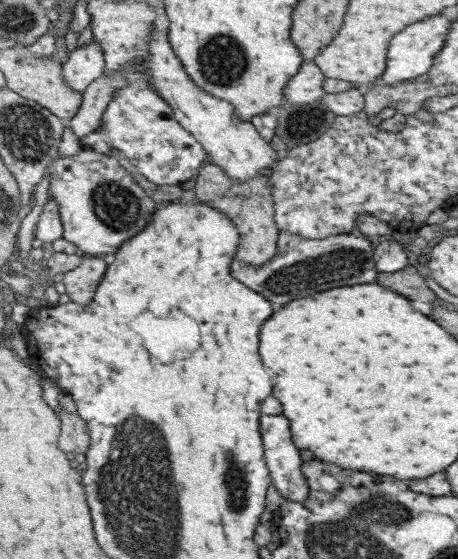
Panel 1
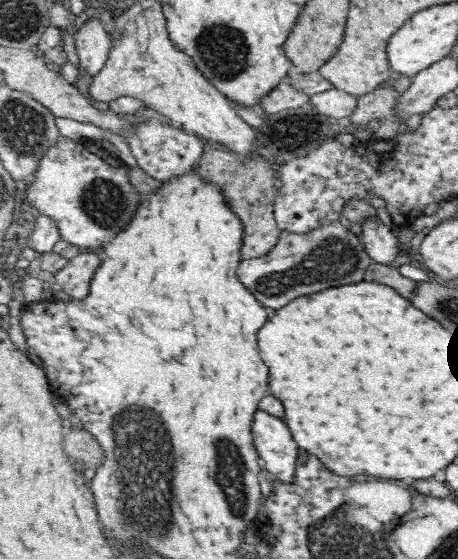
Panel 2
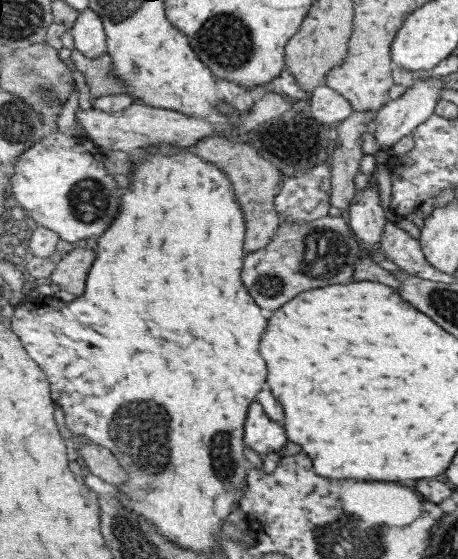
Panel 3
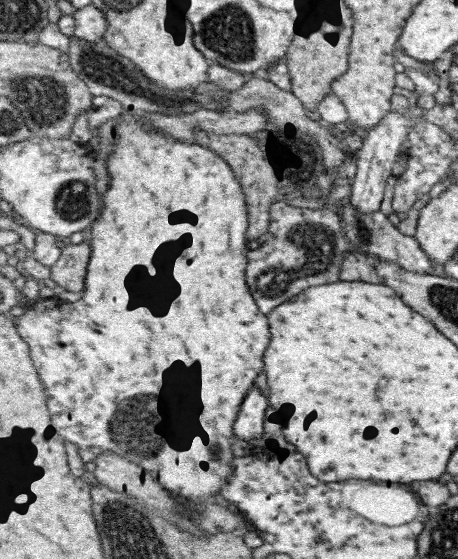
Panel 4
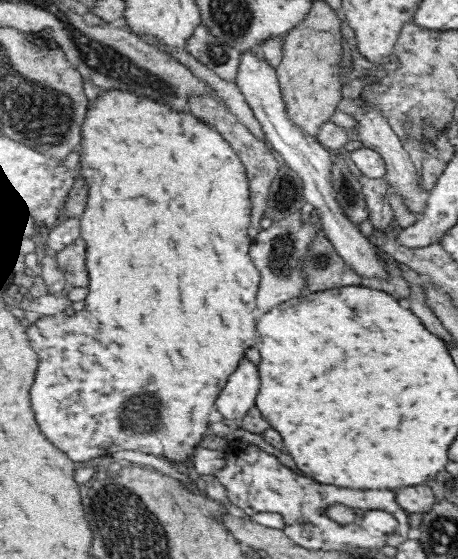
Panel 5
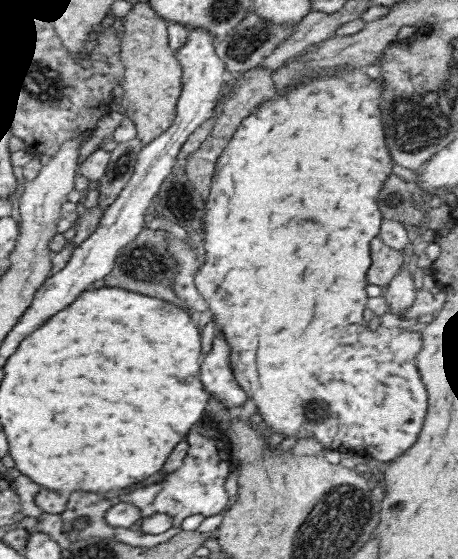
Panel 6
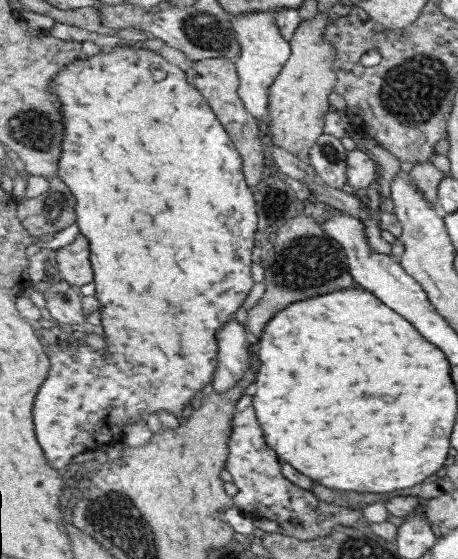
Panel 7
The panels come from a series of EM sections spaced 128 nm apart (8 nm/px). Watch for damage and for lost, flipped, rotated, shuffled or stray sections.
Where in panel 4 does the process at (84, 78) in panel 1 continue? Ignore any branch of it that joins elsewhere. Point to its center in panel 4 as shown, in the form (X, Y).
(91, 24)

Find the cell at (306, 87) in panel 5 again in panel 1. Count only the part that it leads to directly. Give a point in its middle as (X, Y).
(319, 20)

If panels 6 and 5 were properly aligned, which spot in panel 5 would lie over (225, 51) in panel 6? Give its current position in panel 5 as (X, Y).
(232, 51)

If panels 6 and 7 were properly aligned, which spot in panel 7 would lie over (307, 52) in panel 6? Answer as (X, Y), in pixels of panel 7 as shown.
(150, 52)

